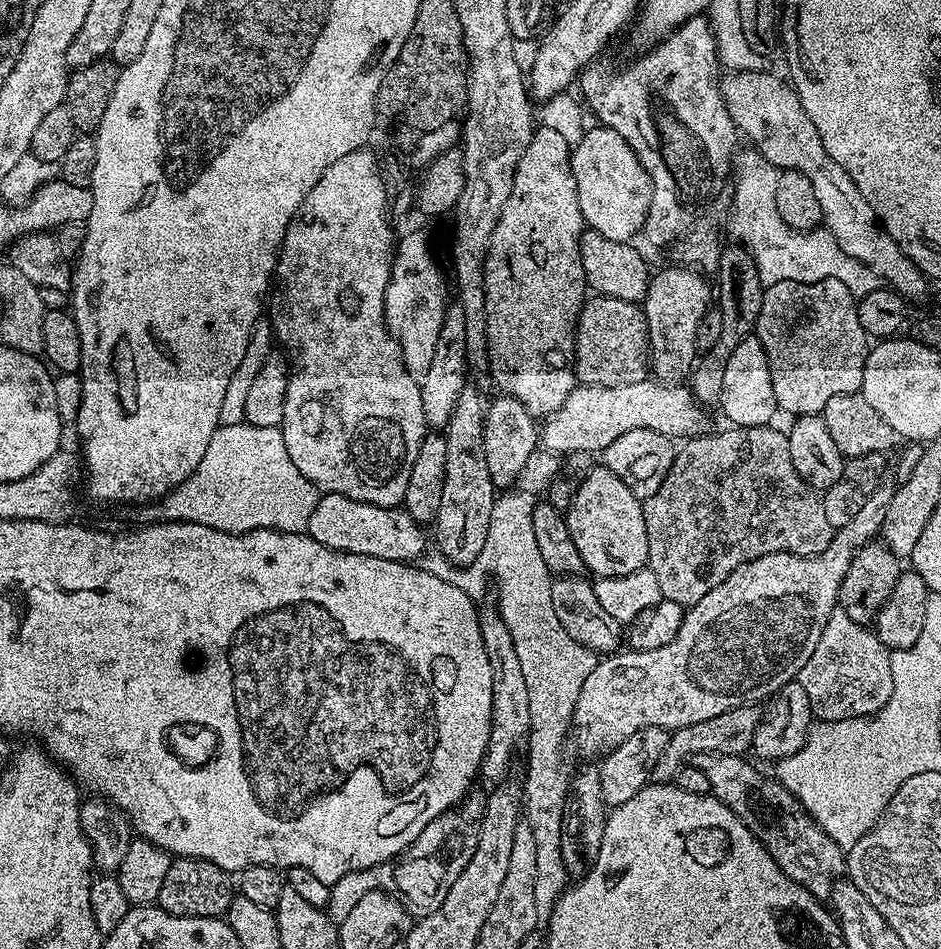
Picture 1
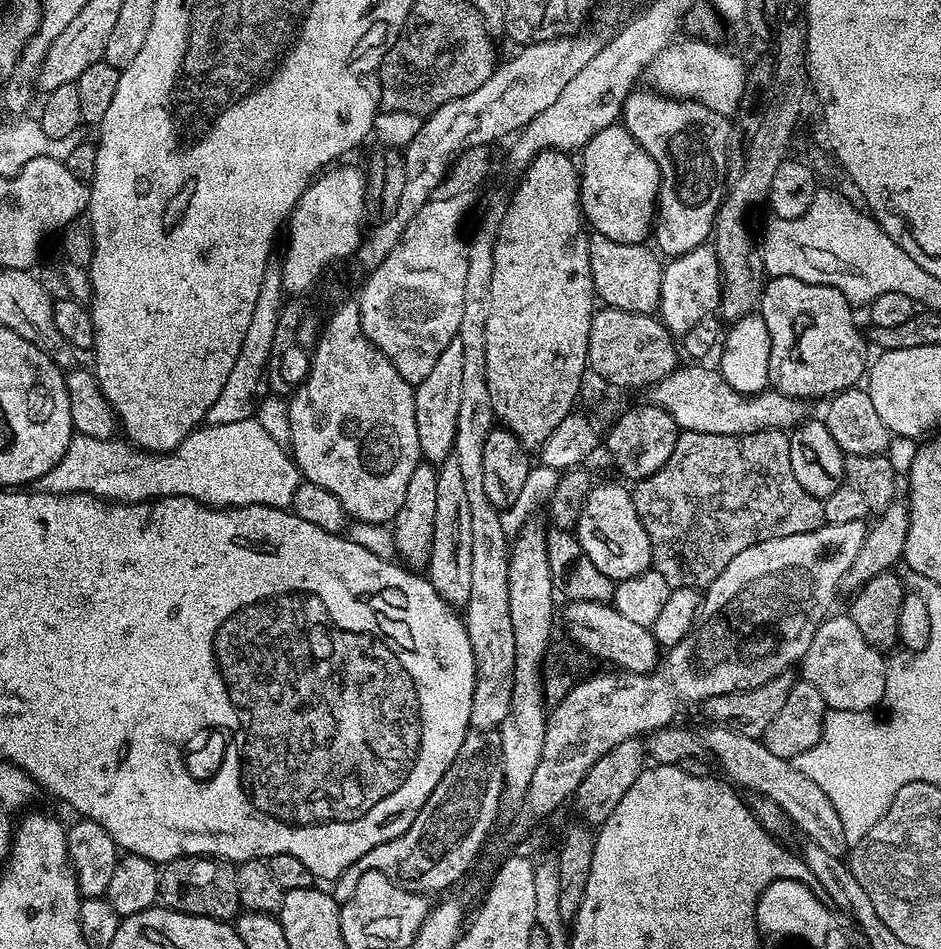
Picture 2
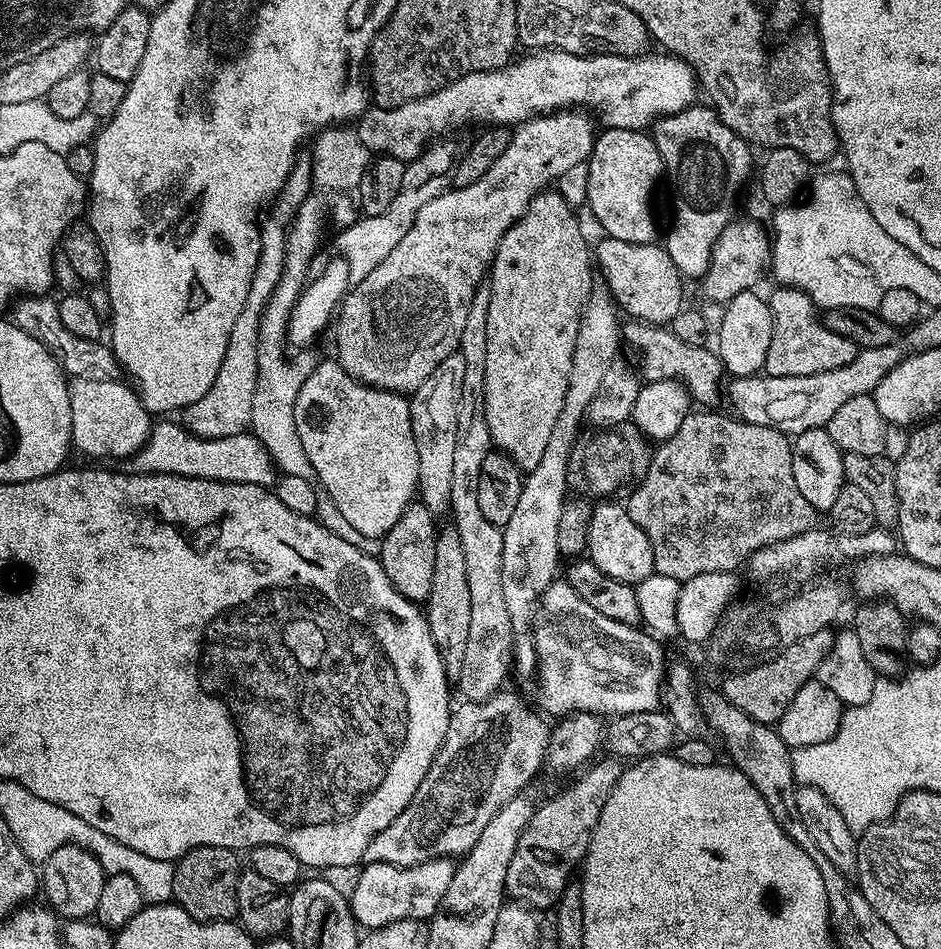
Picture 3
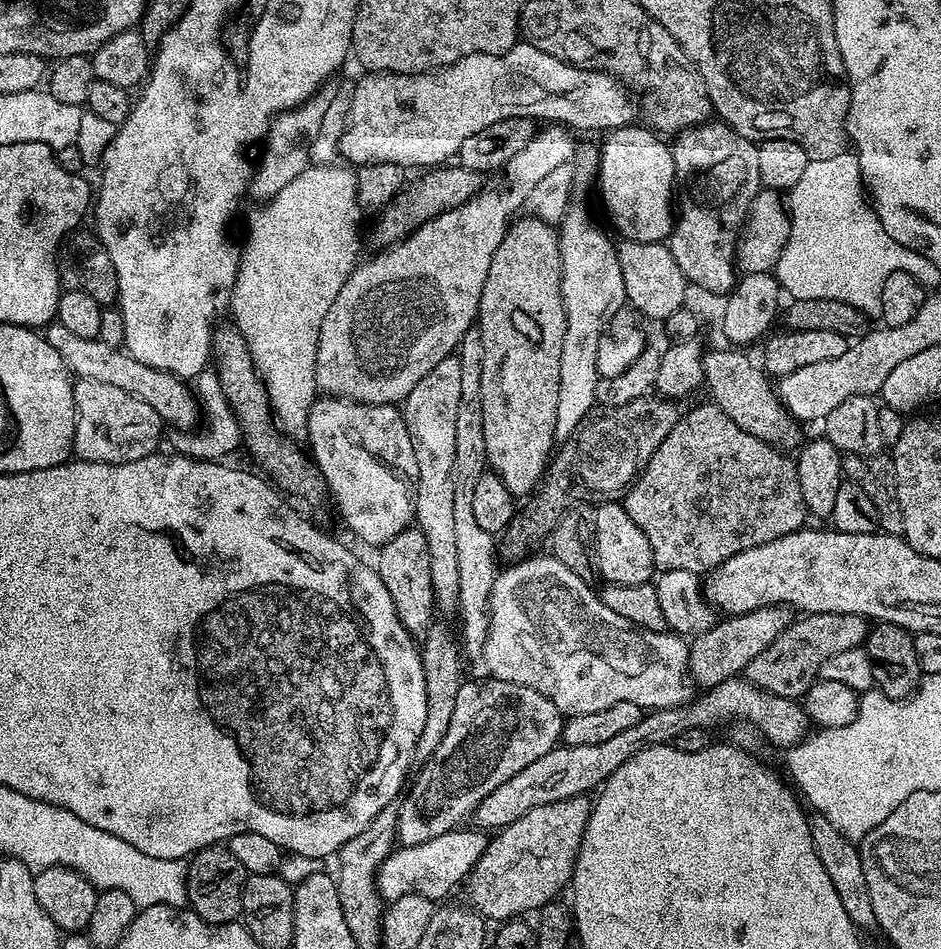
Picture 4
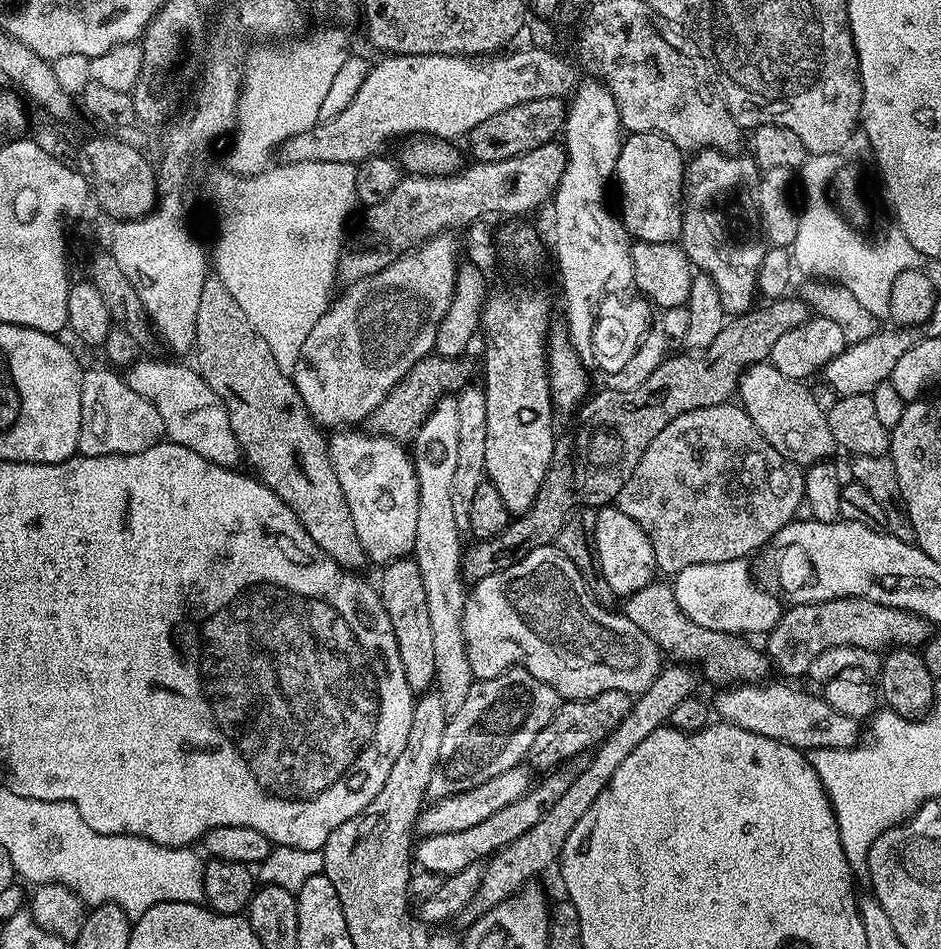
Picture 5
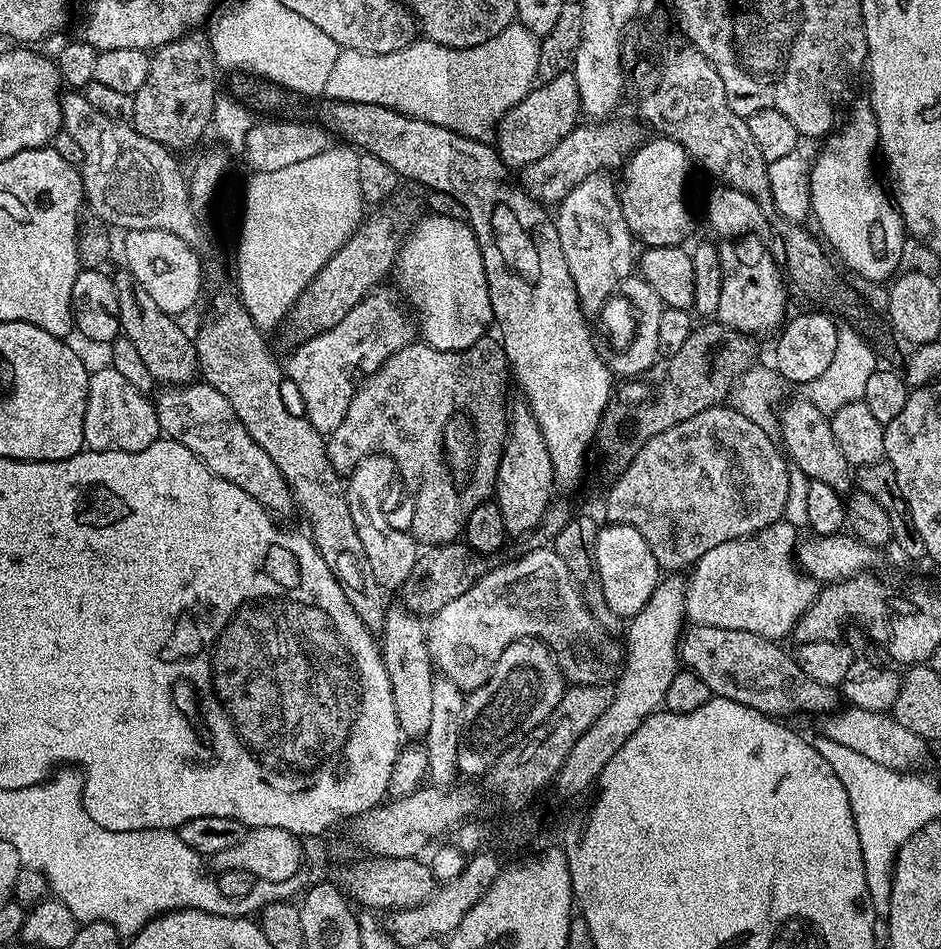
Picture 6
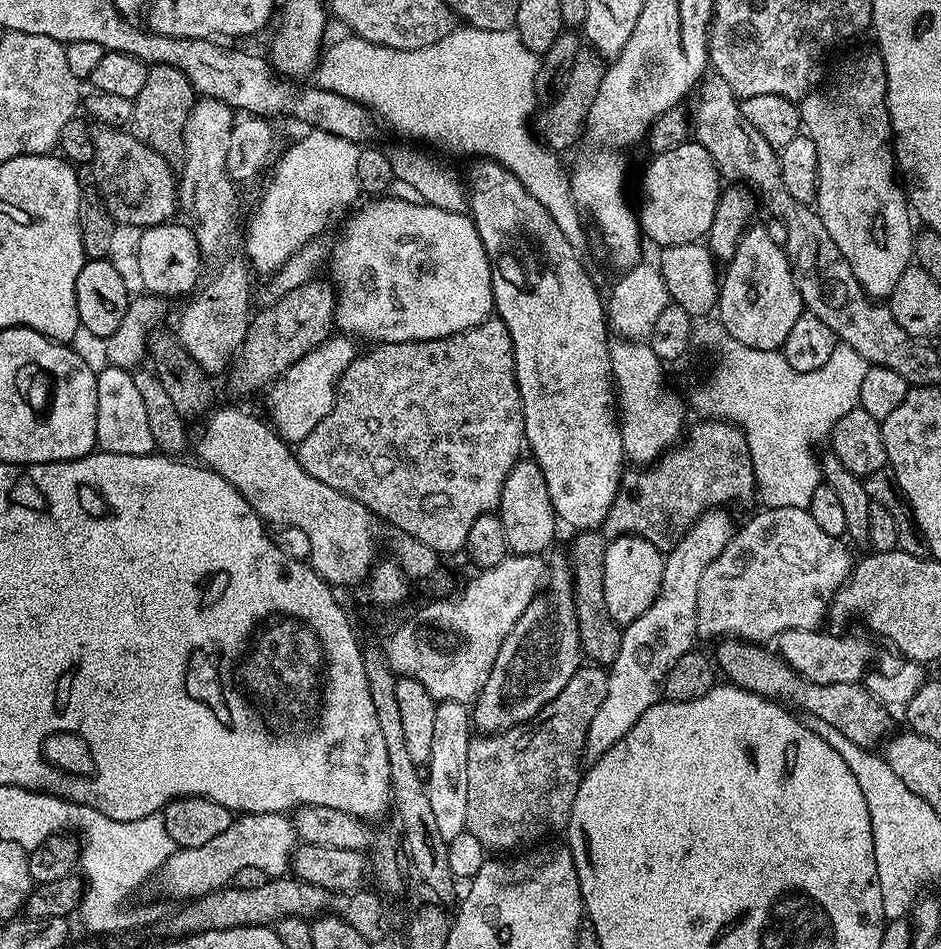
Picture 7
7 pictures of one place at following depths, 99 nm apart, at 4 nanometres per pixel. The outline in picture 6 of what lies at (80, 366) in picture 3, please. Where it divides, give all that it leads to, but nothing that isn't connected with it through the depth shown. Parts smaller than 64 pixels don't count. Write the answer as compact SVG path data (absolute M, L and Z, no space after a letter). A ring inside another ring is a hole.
M193 382L183 386L164 386L159 391L154 396L156 417L160 423L161 433L167 439L178 440L185 444L195 456L200 457L201 462L210 471L226 478L226 482L234 482L234 486L246 490L246 494L253 496L261 506L273 513L279 514L279 512L286 511L288 507L290 509L293 507L292 492L288 489L288 483L282 478L278 466L274 466L274 462L270 462L270 454L266 454L266 450L262 450L262 446L253 442L246 426L242 426L238 414L234 414L234 406L230 406L230 402L226 402L226 398L222 394L218 394L218 390L214 390L214 386L203 382Z

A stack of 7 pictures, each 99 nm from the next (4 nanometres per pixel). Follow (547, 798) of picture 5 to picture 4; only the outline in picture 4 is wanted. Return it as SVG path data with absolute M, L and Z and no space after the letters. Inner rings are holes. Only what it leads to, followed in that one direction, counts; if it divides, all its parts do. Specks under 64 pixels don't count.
M461 826L455 832L447 832L430 842L422 842L418 846L400 846L389 854L380 864L380 872L376 876L376 889L385 901L391 902L403 895L424 895L431 902L440 902L443 896L448 896L456 887L463 885L472 873L472 867L482 858L490 836L487 831L477 830L472 826Z

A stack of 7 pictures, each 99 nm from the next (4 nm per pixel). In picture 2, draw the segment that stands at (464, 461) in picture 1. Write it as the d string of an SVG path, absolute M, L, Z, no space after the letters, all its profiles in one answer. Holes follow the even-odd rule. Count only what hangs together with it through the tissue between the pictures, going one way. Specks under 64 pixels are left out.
M449 458L439 465L437 509L434 517L434 542L426 575L445 602L453 606L463 606L470 598L471 552L474 541L470 498L466 498L466 478L462 478L462 469L454 458Z

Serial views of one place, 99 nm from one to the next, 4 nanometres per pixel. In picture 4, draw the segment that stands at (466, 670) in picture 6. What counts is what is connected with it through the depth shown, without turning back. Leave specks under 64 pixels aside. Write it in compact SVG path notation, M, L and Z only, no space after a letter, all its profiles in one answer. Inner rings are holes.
M545 554L545 556L529 555L527 558L513 563L511 566L497 575L492 593L488 599L488 617L490 626L486 634L486 642L482 653L484 668L489 677L493 680L505 680L514 682L522 686L530 686L530 690L538 690L554 706L558 706L561 716L577 716L578 714L595 714L598 710L606 710L606 706L614 706L614 702L634 702L641 710L653 710L660 708L678 707L693 699L693 685L690 683L690 673L688 671L688 646L689 641L680 634L669 634L667 631L651 632L645 628L637 628L635 624L626 622L626 618L618 618L610 606L604 604L603 599L592 589L593 585L589 581L583 580L574 570L567 568L562 562L558 562L555 556Z

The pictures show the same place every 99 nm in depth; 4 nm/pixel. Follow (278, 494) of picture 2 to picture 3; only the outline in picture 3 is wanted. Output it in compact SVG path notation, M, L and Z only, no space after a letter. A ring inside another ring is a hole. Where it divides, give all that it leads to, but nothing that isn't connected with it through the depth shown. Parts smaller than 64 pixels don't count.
M179 422L157 423L144 447L137 450L135 456L131 457L130 464L136 472L178 474L190 478L235 484L272 486L278 479L278 469L273 464L266 446L262 446L262 442L258 442L258 438L252 435L251 431L245 430L228 438L202 438L189 432Z

